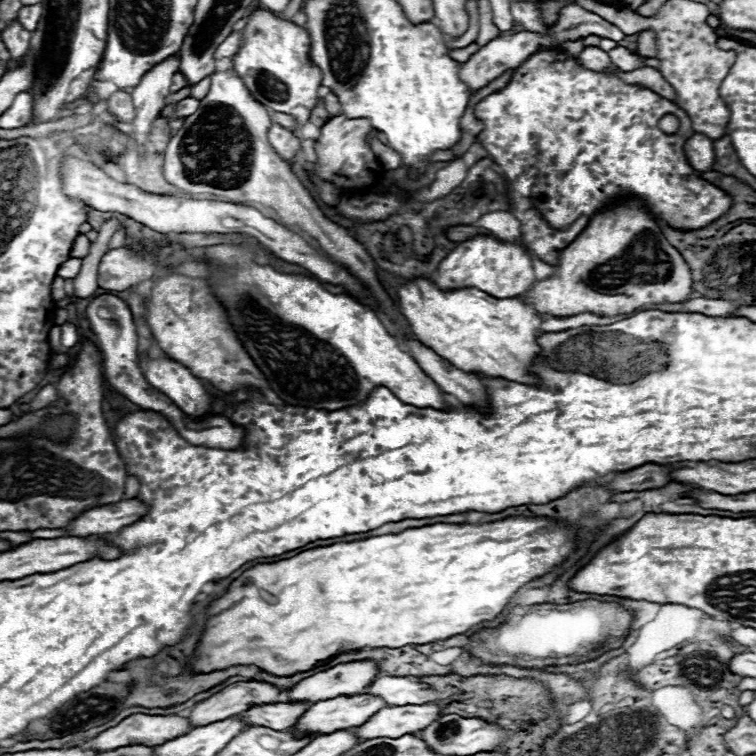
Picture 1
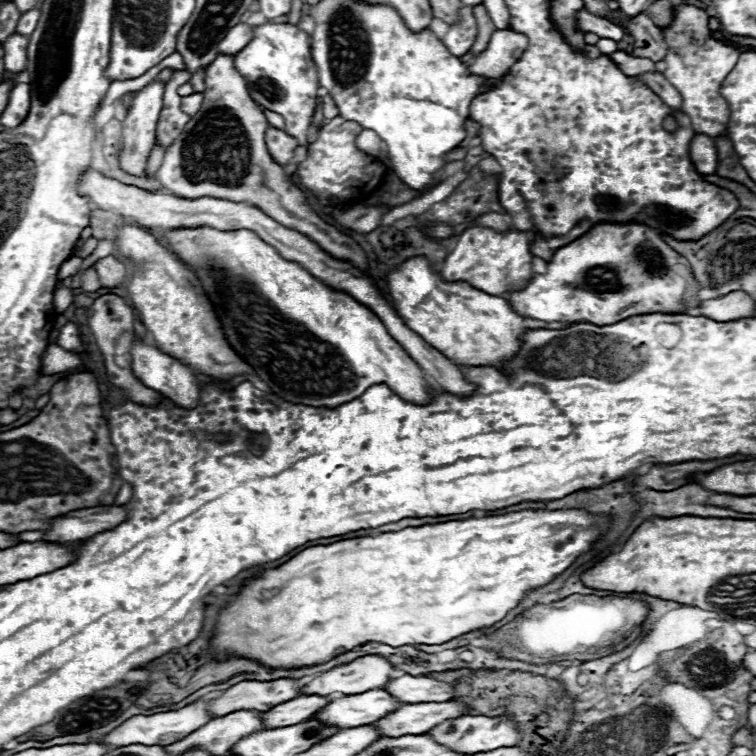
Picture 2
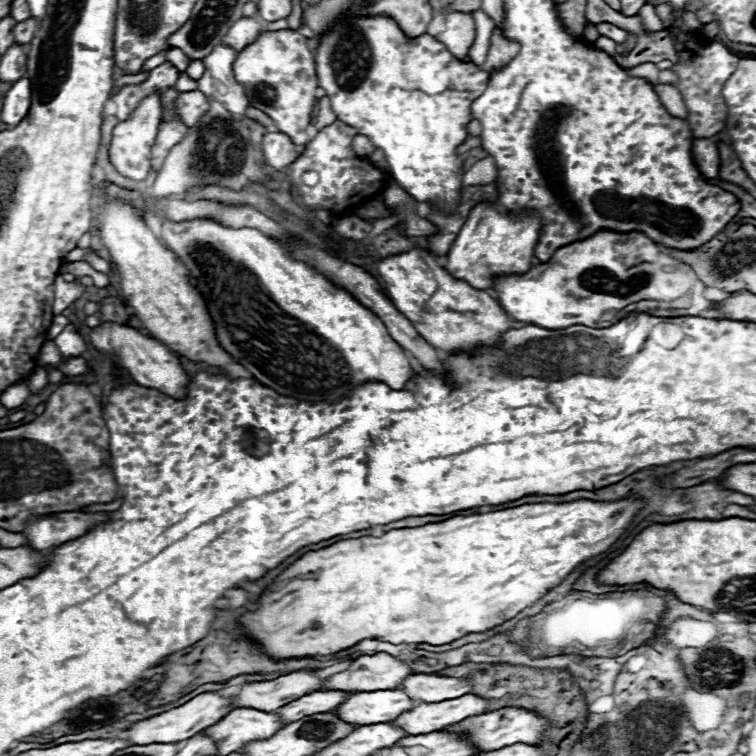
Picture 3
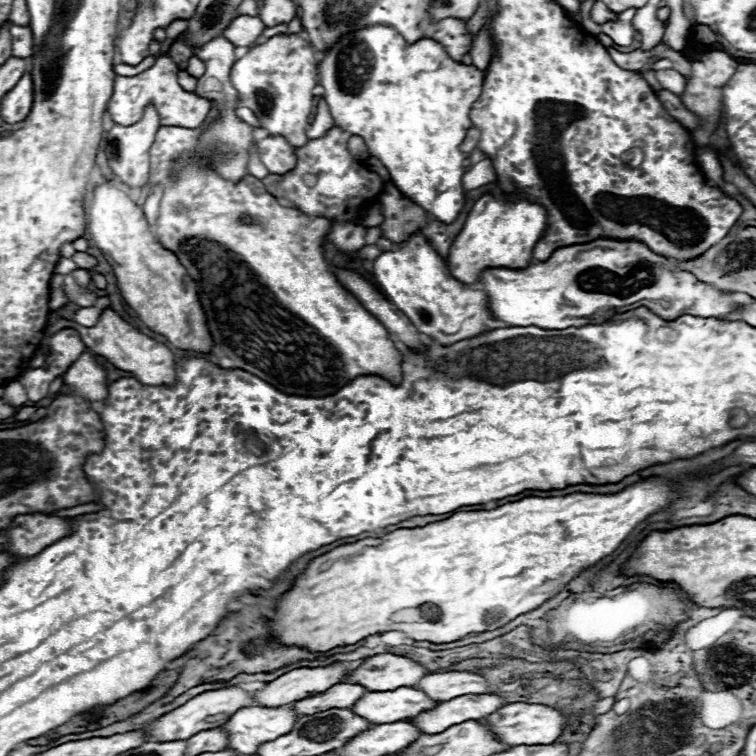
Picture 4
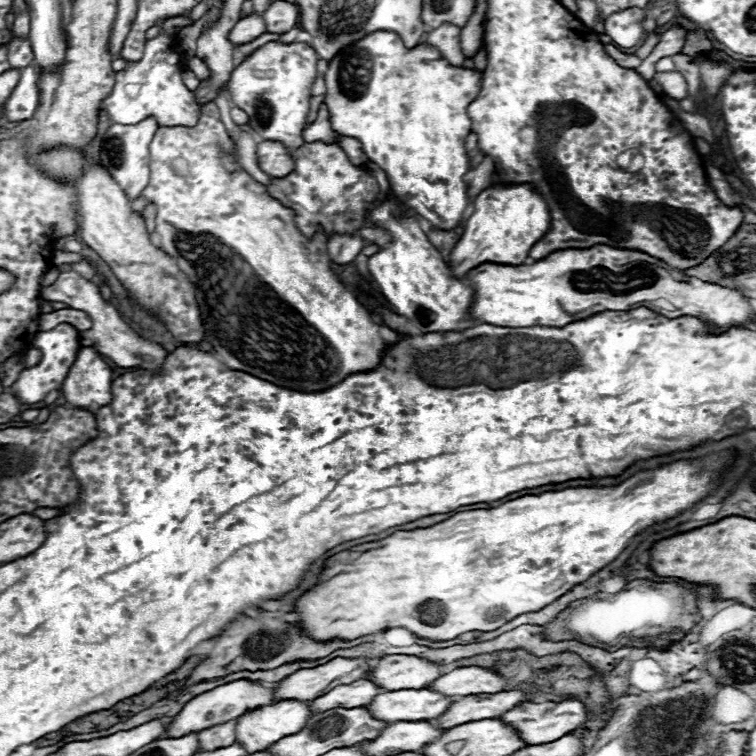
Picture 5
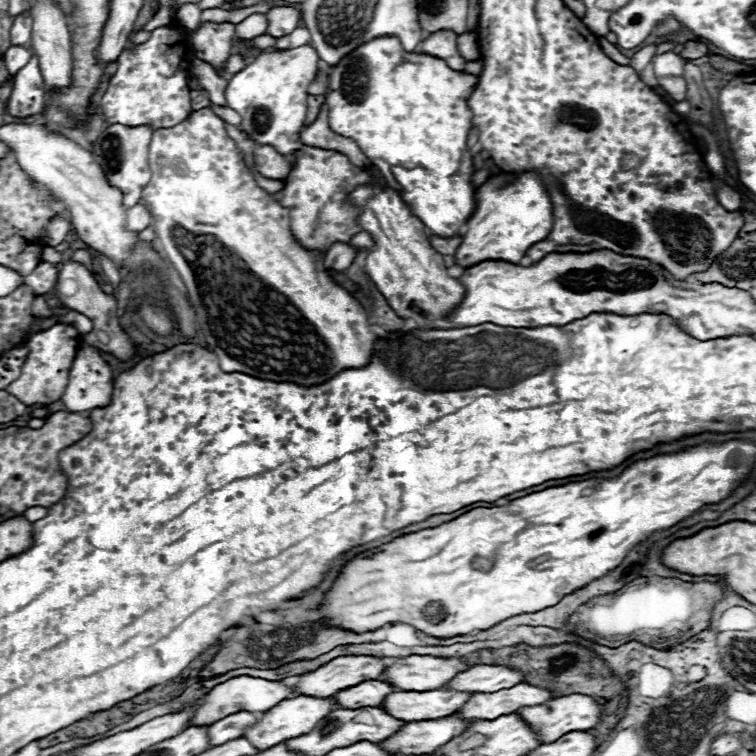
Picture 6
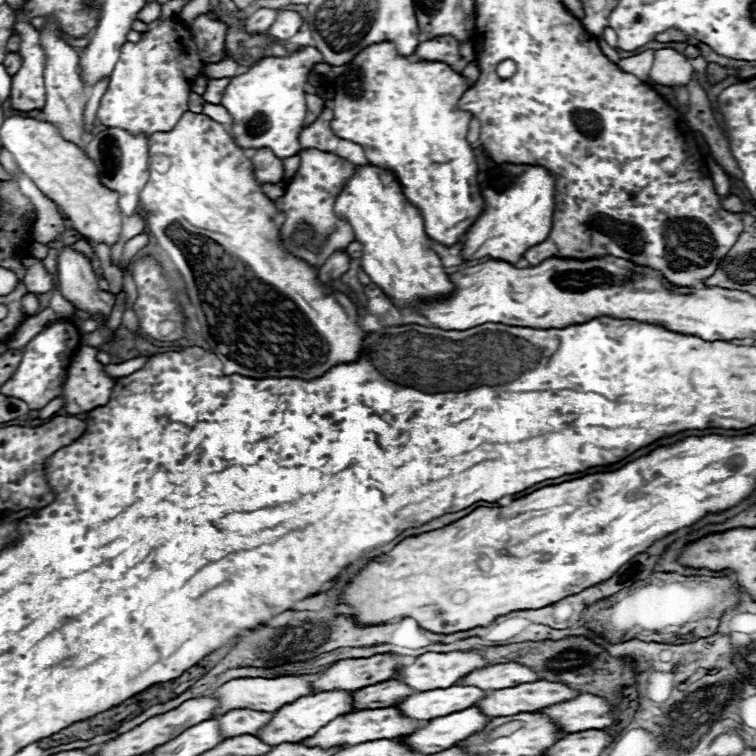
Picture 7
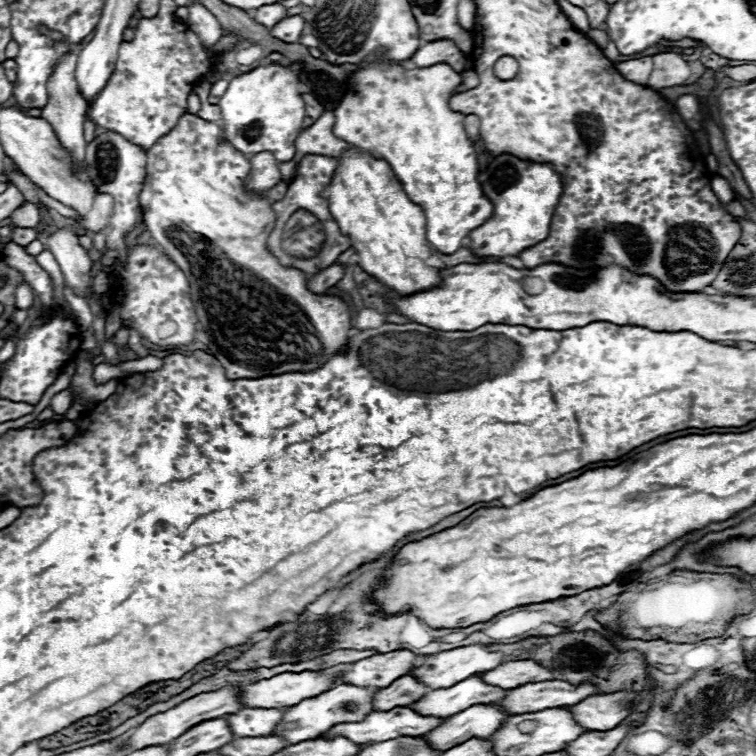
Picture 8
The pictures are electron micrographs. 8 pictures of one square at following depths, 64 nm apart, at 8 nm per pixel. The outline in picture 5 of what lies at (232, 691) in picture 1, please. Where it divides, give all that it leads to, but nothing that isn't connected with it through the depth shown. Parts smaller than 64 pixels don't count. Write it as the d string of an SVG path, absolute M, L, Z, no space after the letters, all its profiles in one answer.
M334 658L324 666L296 670L282 678L274 690L274 702L314 700L338 684L352 684L370 670L366 658Z

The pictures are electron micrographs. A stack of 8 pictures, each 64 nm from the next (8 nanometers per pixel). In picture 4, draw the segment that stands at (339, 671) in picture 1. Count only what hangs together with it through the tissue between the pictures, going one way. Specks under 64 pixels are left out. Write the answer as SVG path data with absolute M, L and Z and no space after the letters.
M376 654L372 658L364 658L362 664L350 670L342 682L362 684L370 692L396 690L400 686L416 684L424 674L430 674L420 664L396 656L396 654Z

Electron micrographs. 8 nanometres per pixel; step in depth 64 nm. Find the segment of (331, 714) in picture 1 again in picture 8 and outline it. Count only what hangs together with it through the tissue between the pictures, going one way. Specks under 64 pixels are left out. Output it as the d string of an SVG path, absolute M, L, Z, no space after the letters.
M474 674L450 688L430 690L418 702L410 704L410 708L422 716L452 716L454 712L462 712L462 708L470 708L470 704L490 704L502 696L502 688L486 686L478 674Z

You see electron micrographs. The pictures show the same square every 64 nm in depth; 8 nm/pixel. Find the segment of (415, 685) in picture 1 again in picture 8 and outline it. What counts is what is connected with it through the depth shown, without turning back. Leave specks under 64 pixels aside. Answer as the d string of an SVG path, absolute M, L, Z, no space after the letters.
M512 660L512 662L500 664L498 668L482 672L480 678L486 684L494 684L500 688L516 688L516 686L522 686L528 682L552 680L552 674L550 674L550 670L538 666L532 660Z

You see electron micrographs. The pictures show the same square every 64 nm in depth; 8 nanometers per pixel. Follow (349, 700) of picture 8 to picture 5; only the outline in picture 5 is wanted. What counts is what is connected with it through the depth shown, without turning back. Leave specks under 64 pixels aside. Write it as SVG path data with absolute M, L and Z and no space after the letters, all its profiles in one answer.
M284 700L272 706L254 708L238 716L236 742L242 744L248 754L262 752L280 738L300 732L310 716L308 702L300 700Z

